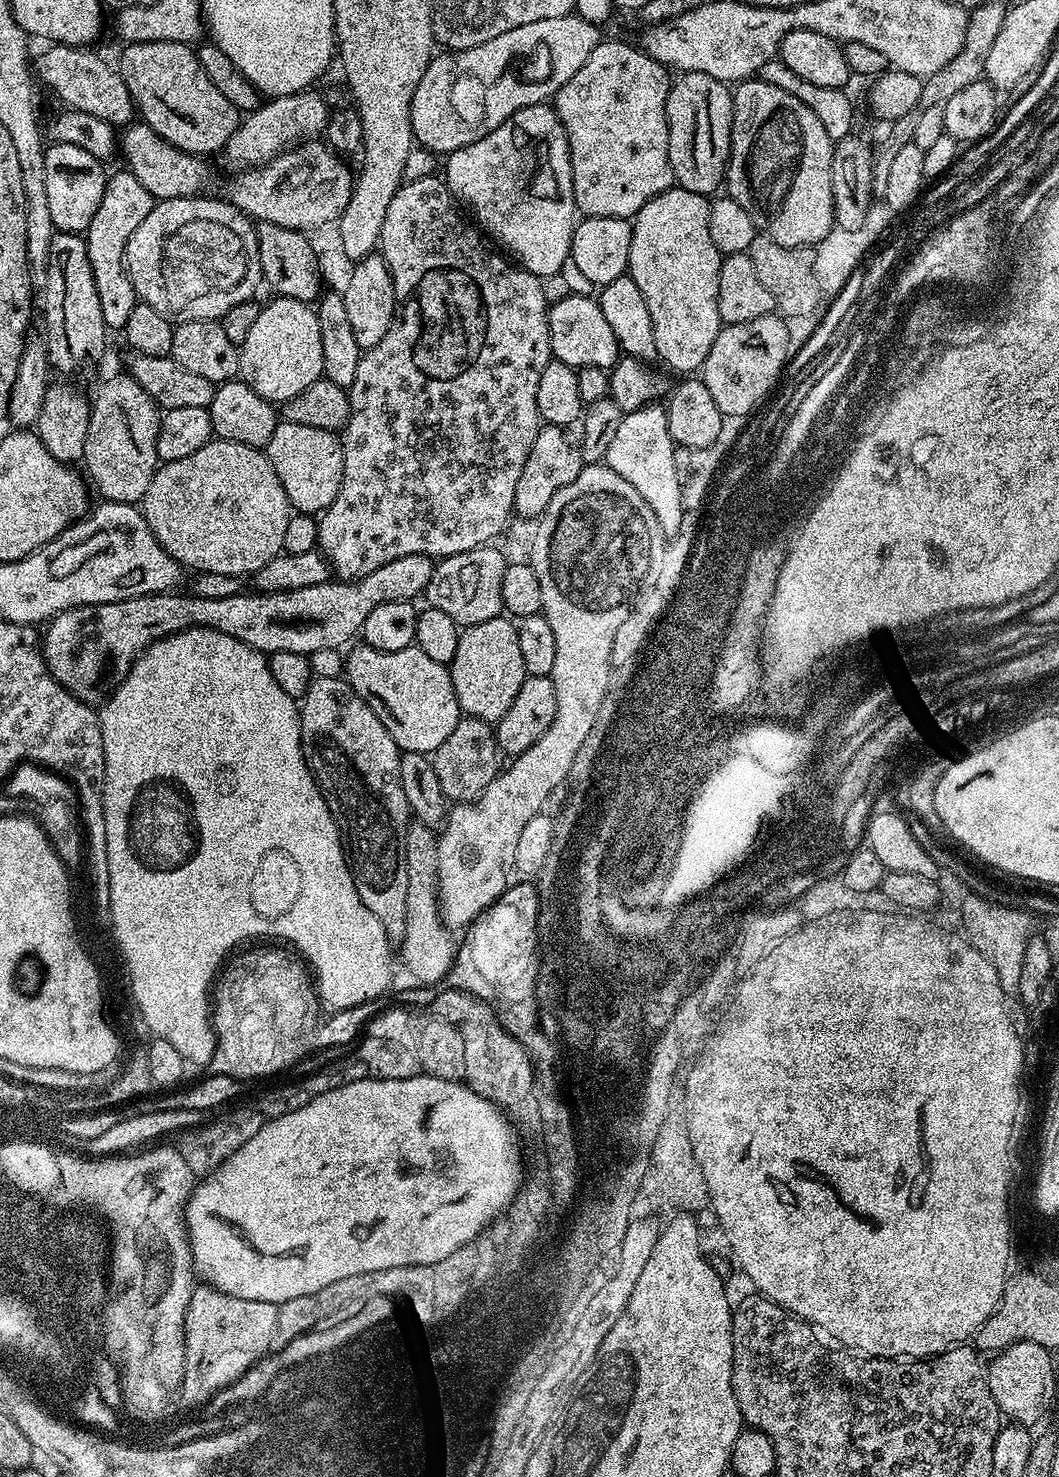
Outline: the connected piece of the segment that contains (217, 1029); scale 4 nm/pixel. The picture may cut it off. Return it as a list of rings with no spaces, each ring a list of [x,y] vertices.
[[[256,948],[253,952],[242,953],[232,965],[229,963],[223,969],[224,977],[222,972],[214,988],[214,1003],[210,1008],[212,1031],[216,1033],[216,1049],[210,1068],[215,1075],[235,1076],[237,1080],[247,1082],[259,1076],[284,1072],[294,1067],[303,1056],[310,1055],[315,1048],[340,1048],[350,1043],[359,1032],[365,1031],[369,1021],[384,1012],[386,1004],[383,999],[368,1000],[365,1004],[343,1009],[333,1015],[336,1017],[329,1022],[327,1028],[320,1017],[322,1001],[314,987],[313,977],[305,961],[299,955],[289,952],[283,952],[280,948]]]

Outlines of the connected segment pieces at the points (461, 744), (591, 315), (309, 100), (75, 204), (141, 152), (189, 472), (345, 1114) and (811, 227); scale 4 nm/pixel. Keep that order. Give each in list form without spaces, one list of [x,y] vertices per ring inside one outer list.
[[[471,718],[460,719],[450,738],[446,738],[446,742],[442,742],[442,746],[431,753],[430,759],[444,795],[456,804],[468,804],[478,799],[502,768],[502,756],[496,746],[493,725]]]
[[[567,295],[548,305],[550,346],[555,359],[574,369],[598,366],[605,370],[614,367],[621,358],[620,343],[610,330],[610,322],[602,315],[599,299],[592,296]]]
[[[305,90],[265,99],[259,108],[247,113],[236,127],[236,133],[228,139],[226,153],[236,170],[258,168],[275,156],[287,152],[305,138],[316,138],[330,123],[330,107],[317,90]]]
[[[49,143],[44,150],[46,158],[46,199],[50,218],[54,218],[57,232],[87,233],[94,213],[102,202],[108,176],[105,165],[94,154],[86,154],[79,146]]]
[[[133,122],[123,129],[118,136],[118,148],[122,153],[122,160],[126,163],[127,171],[134,174],[134,178],[138,178],[138,182],[142,182],[142,186],[146,186],[146,190],[150,190],[153,201],[169,200],[170,198],[182,198],[183,196],[195,196],[203,193],[204,188],[208,184],[208,163],[209,161],[202,156],[192,156],[189,152],[178,150],[174,146],[170,146],[170,142],[166,142],[158,134],[154,134],[154,130],[150,130],[150,126],[143,122]]]
[[[213,438],[202,450],[157,467],[142,511],[162,550],[185,569],[244,578],[284,552],[290,505],[267,451]]]
[[[422,1075],[398,1081],[365,1078],[313,1096],[300,1110],[288,1110],[278,1118],[265,1120],[262,1130],[258,1130],[250,1142],[234,1150],[234,1154],[223,1160],[215,1172],[205,1175],[193,1188],[183,1215],[195,1275],[199,1279],[201,1276],[205,1285],[227,1296],[279,1305],[302,1295],[315,1297],[331,1283],[356,1275],[368,1275],[392,1267],[438,1263],[450,1258],[450,1254],[478,1238],[480,1232],[501,1217],[517,1199],[516,1190],[523,1183],[524,1160],[516,1149],[508,1121],[509,1117],[495,1103],[480,1096],[467,1083],[434,1076]]]
[[[759,78],[741,80],[732,92],[732,149],[726,173],[727,195],[732,196],[734,202],[754,218],[757,229],[774,242],[791,248],[819,245],[836,222],[830,182],[833,147],[826,126],[822,126],[814,110],[798,102],[794,94],[786,94],[786,90],[778,90],[778,86],[770,86],[770,82]]]

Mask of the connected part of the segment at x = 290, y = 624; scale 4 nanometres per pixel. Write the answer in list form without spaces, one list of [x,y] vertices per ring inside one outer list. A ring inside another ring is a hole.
[[[406,554],[406,558],[394,558],[394,562],[378,566],[374,574],[366,574],[361,580],[302,586],[289,592],[248,590],[226,598],[161,594],[78,606],[47,621],[42,632],[44,661],[52,677],[67,692],[96,706],[112,695],[117,682],[126,679],[141,652],[156,640],[165,640],[188,628],[213,628],[265,654],[290,650],[290,654],[311,657],[314,650],[340,650],[347,640],[361,635],[366,614],[374,606],[412,602],[417,599],[415,596],[423,597],[428,591],[433,567],[433,557]]]

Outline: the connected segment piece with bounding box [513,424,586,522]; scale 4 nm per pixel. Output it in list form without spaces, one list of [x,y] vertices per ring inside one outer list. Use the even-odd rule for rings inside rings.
[[[544,424],[538,430],[538,438],[534,438],[534,446],[530,446],[529,458],[522,466],[522,474],[518,477],[518,486],[514,491],[514,512],[529,522],[535,521],[550,506],[550,498],[562,490],[562,486],[570,486],[574,478],[583,472],[586,465],[579,447],[567,436],[563,427]]]

